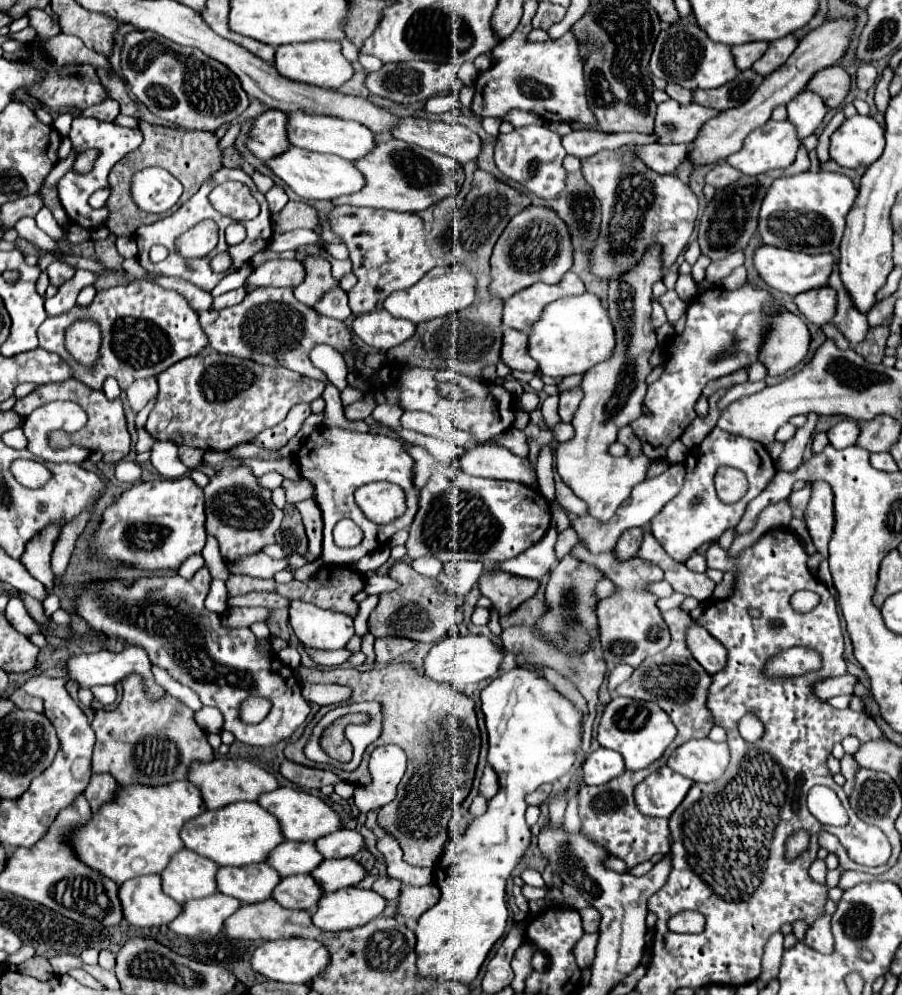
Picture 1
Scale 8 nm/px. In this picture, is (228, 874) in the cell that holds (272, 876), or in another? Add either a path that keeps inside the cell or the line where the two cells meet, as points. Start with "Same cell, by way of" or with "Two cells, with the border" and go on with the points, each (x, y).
Same cell, by way of (243, 894), (227, 877)

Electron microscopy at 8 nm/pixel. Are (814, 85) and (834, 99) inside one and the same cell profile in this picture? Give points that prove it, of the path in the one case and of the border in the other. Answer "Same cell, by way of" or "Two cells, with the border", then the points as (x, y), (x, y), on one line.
Same cell, by way of (836, 97)

